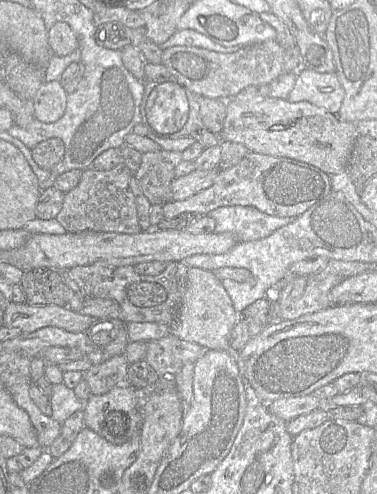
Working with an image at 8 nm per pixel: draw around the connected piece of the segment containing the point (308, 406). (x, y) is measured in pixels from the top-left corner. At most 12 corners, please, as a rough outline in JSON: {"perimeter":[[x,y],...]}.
{"perimeter":[[309,394],[275,400],[268,410],[285,422],[328,402]]}

